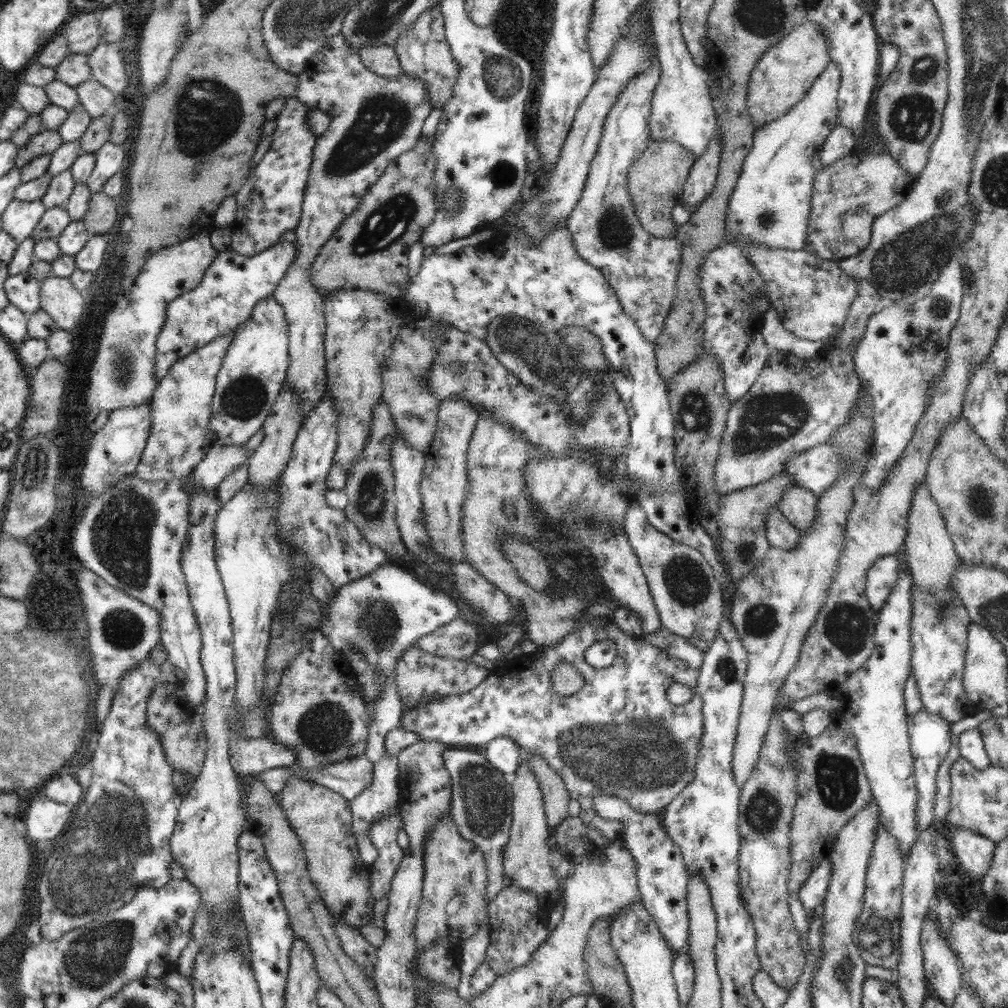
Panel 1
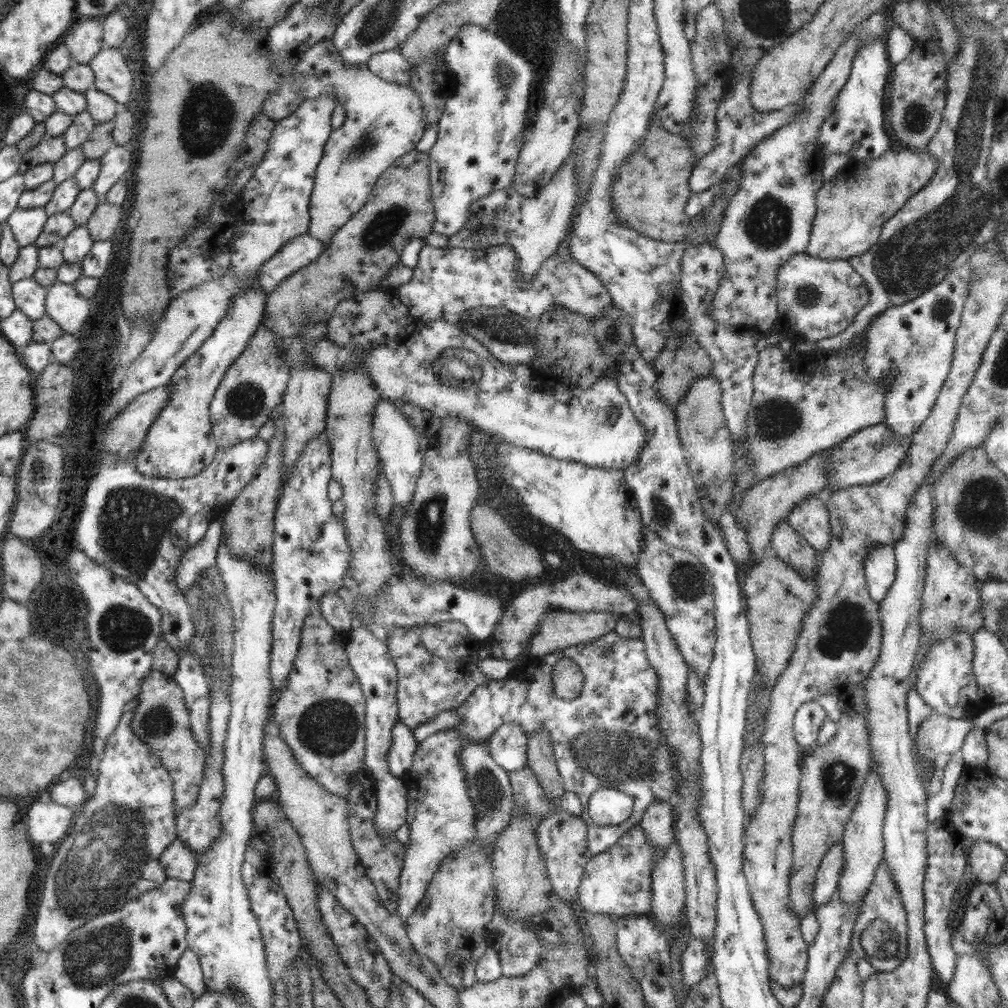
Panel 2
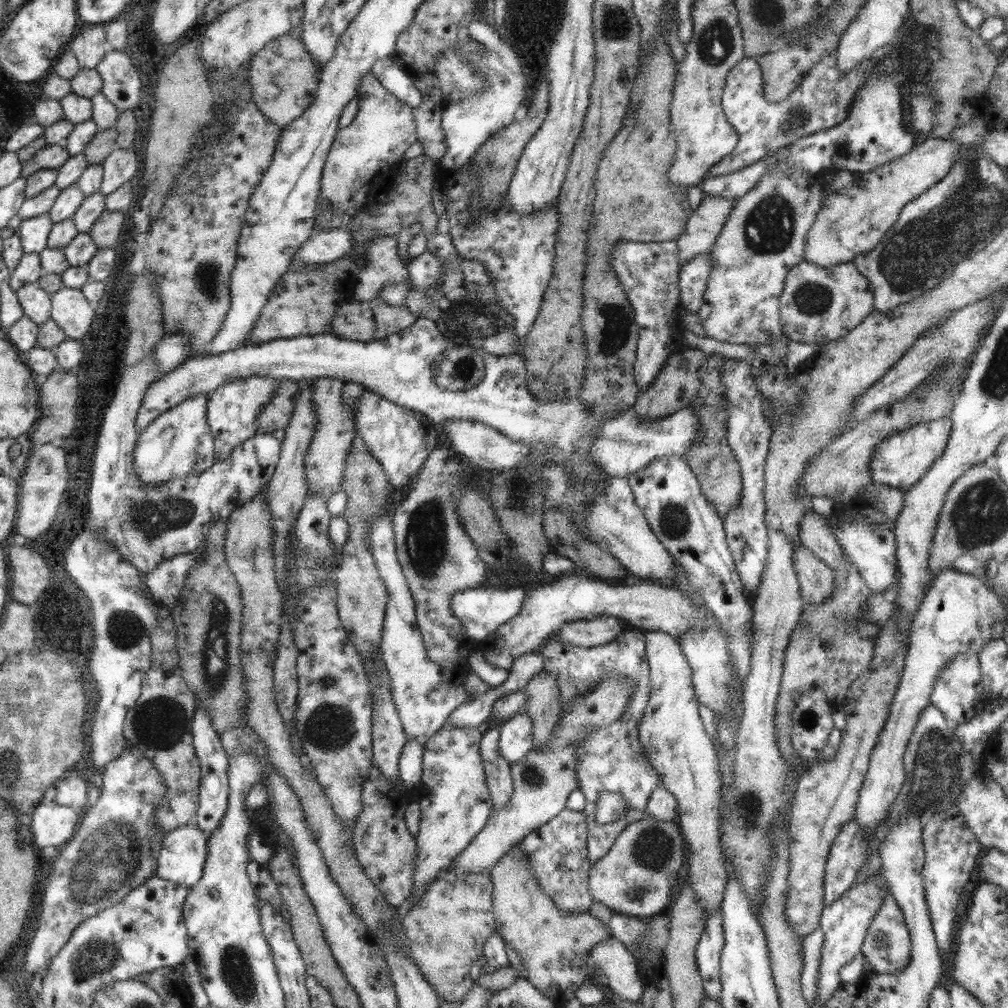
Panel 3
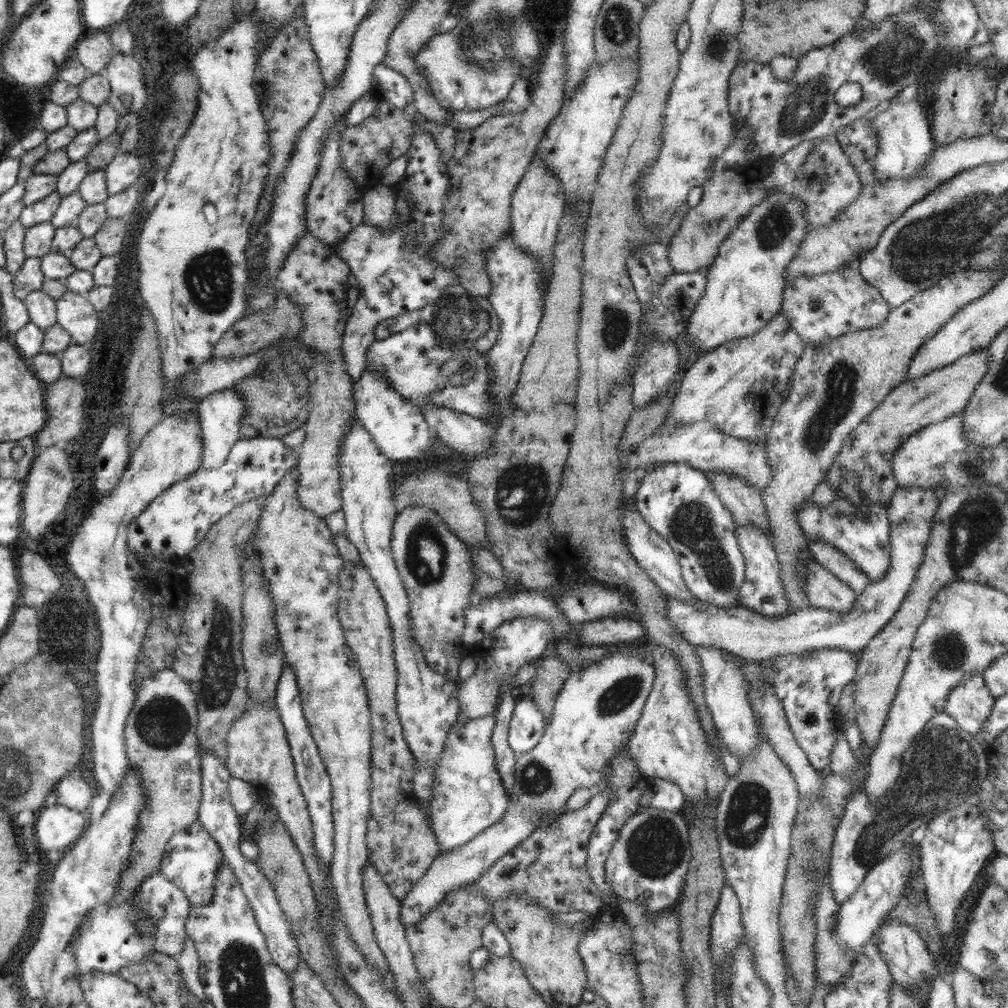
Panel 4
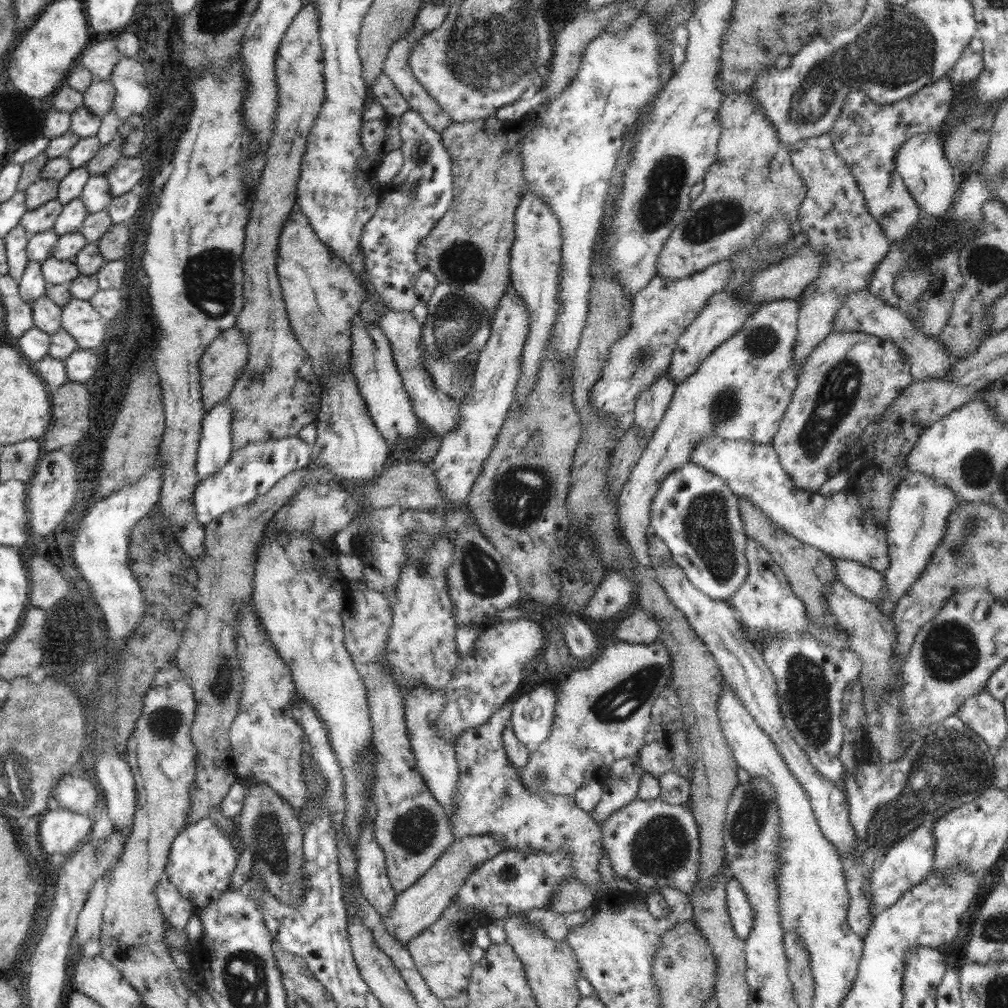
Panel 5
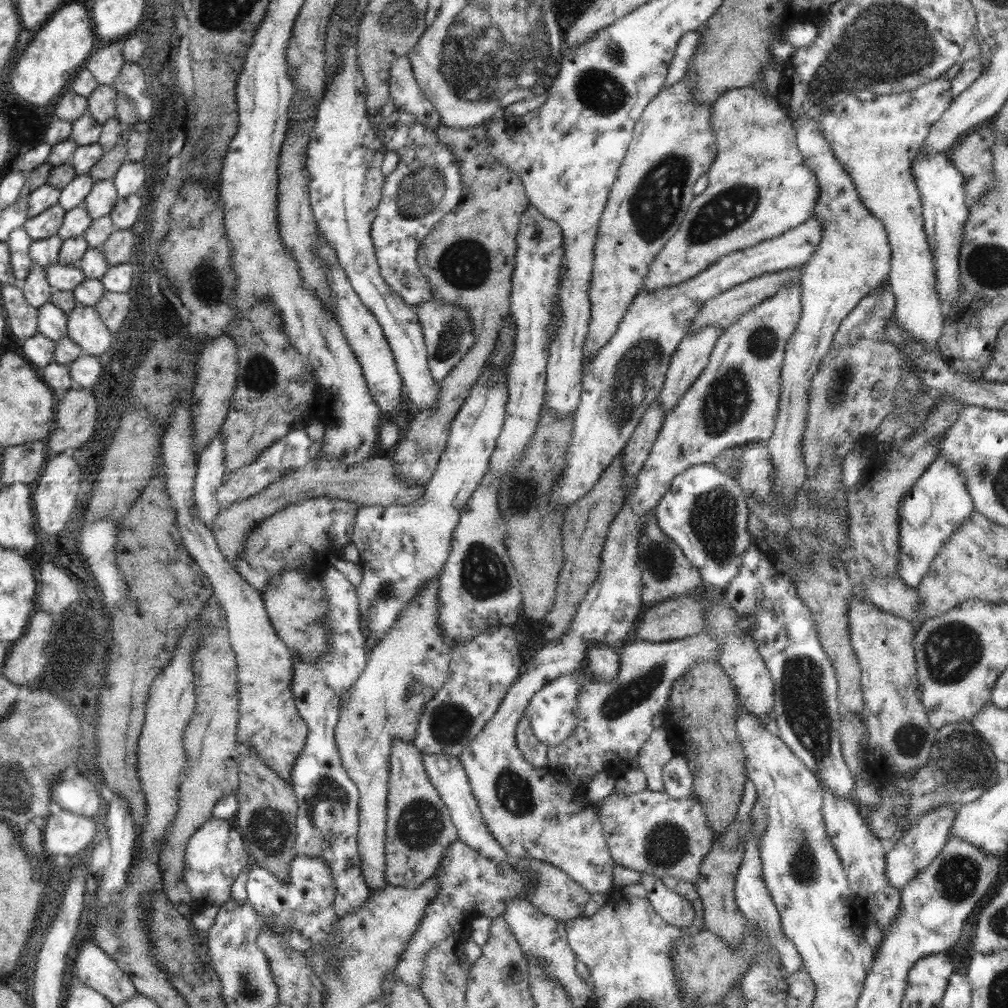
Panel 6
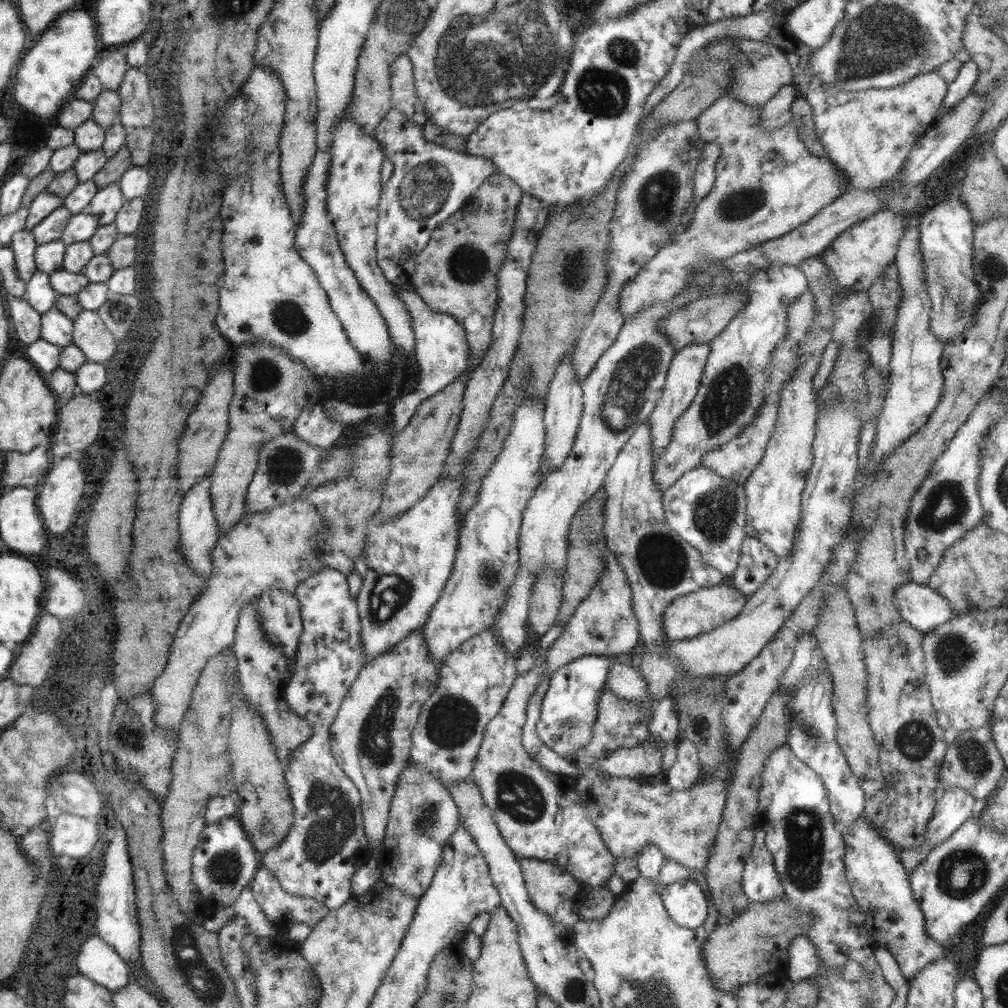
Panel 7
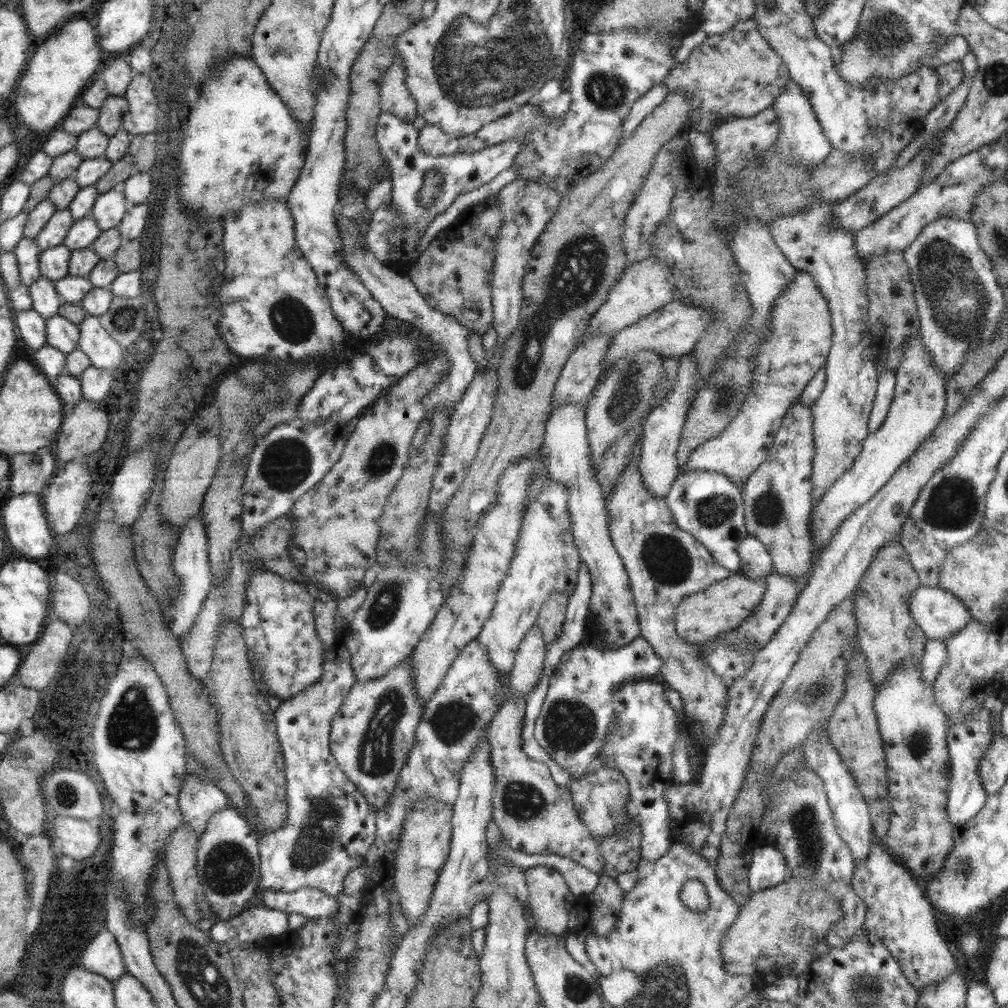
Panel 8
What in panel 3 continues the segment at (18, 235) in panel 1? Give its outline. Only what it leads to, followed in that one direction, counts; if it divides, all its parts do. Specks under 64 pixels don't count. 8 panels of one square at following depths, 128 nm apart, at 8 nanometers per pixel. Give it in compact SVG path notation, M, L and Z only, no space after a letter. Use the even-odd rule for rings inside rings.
M48 214L34 216L34 218L21 219L19 224L19 235L21 245L25 253L42 252L47 247L48 235L53 222Z

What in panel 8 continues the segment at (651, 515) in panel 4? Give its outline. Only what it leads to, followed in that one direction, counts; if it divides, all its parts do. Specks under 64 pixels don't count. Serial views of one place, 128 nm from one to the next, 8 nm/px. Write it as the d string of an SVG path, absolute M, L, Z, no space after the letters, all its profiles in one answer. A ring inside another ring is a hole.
M705 470L680 472L665 501L680 529L689 532L700 545L704 545L717 564L727 568L732 574L738 573L738 548L749 534L745 528L741 488L736 486L736 483L731 482L723 474Z

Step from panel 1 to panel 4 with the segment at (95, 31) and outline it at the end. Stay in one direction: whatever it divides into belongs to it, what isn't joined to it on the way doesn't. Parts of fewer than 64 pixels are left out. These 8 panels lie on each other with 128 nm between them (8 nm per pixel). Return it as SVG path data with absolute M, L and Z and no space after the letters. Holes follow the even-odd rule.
M102 31L94 36L81 36L75 47L77 59L90 74L103 74L110 59L118 54L110 38Z

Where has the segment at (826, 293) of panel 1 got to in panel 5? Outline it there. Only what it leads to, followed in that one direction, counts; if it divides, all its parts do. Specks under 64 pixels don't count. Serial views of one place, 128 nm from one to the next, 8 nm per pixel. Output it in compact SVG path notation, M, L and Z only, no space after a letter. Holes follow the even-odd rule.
M868 288L847 294L833 320L834 333L856 331L873 334L899 346L904 360L910 365L913 380L924 380L925 378L947 379L951 373L952 365L956 361L946 351L946 347L938 342L937 338L926 336L898 307L887 305L884 301L876 298L876 295L872 294Z

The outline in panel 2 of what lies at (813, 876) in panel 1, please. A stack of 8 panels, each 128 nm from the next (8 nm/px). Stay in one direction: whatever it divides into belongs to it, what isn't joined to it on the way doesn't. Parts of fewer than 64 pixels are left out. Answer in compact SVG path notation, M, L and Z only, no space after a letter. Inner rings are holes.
M835 844L822 859L820 870L814 883L813 904L826 904L837 894L837 884L841 877L844 864L843 846Z

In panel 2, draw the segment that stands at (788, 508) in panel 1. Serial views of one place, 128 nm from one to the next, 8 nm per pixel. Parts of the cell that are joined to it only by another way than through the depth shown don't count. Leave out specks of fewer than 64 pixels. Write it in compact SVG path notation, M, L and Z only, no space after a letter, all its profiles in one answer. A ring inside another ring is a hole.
M810 496L800 501L788 514L787 524L817 553L828 552L832 542L829 515L823 496Z

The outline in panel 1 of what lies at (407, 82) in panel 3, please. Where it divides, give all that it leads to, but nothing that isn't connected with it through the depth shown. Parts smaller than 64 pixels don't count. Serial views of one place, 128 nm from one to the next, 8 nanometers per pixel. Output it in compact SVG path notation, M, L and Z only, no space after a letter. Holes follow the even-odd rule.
M390 46L362 48L359 57L364 66L373 74L386 78L398 78L404 74L400 69L400 61L396 56L396 51Z

